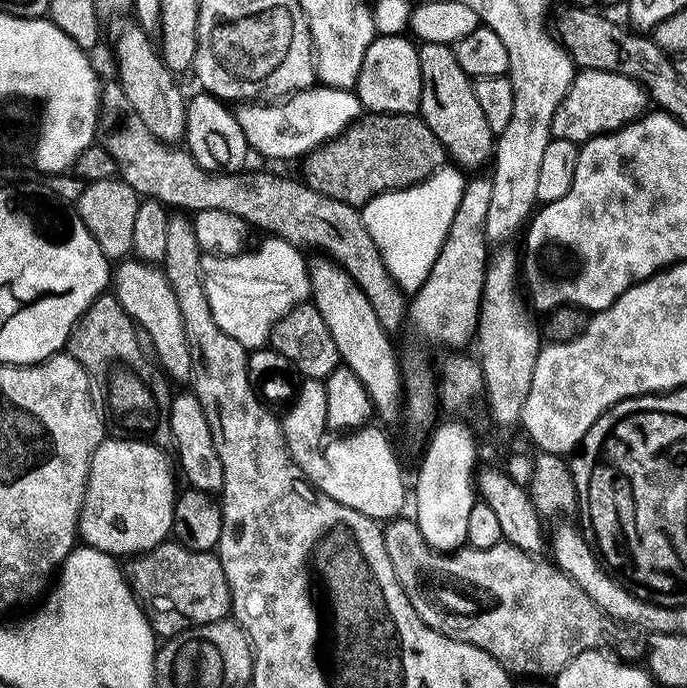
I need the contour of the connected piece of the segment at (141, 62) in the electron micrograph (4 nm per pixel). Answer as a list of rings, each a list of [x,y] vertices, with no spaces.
[[[128,28],[116,44],[120,59],[118,82],[124,88],[128,106],[146,122],[150,134],[163,144],[179,145],[188,134],[188,100],[176,85],[177,77],[164,65],[163,55],[152,45],[152,40],[140,28]]]

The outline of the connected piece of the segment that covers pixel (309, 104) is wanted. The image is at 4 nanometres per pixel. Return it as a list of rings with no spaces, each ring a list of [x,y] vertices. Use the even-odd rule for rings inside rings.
[[[323,86],[297,92],[279,102],[248,102],[241,108],[244,109],[239,109],[236,117],[253,153],[261,152],[268,160],[297,161],[307,158],[315,148],[339,138],[366,112],[355,91]]]

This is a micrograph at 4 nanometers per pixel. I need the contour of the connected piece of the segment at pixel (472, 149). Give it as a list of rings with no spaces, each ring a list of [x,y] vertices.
[[[420,44],[419,49],[422,64],[422,106],[418,113],[420,119],[426,122],[426,126],[430,126],[430,130],[434,130],[434,138],[442,142],[442,146],[448,151],[449,161],[457,169],[468,174],[479,168],[487,169],[494,160],[497,137],[490,130],[490,122],[486,122],[486,114],[482,114],[475,83],[466,74],[466,70],[458,66],[455,47],[447,44]]]

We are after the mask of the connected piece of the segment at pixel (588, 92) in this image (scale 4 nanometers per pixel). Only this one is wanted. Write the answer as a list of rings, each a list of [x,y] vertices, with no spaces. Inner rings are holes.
[[[606,70],[577,71],[576,80],[570,86],[568,96],[554,114],[552,139],[583,146],[594,138],[625,128],[642,115],[640,96],[642,100],[640,84],[622,74],[610,74]]]

